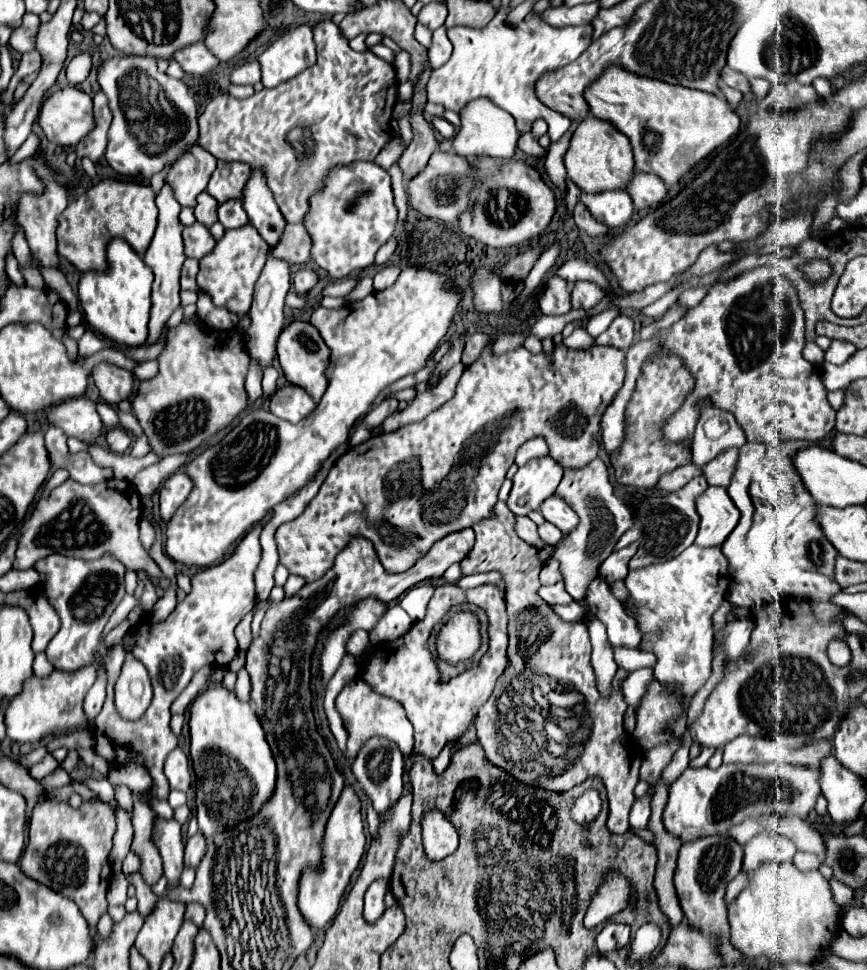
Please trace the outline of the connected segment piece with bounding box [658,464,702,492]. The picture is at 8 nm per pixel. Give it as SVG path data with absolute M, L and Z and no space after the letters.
M684 464L672 472L666 472L660 480L658 480L658 488L664 490L680 490L684 484L688 484L694 476L700 476L702 472L694 466L694 464Z

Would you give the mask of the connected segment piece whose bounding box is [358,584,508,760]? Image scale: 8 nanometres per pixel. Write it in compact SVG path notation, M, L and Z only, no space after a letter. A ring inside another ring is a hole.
M442 584L436 588L436 594L432 596L424 620L414 622L412 628L398 640L372 644L370 652L360 656L358 662L362 680L370 684L376 694L394 698L404 706L406 716L414 726L414 752L434 760L446 744L458 742L458 738L474 722L478 708L490 698L498 676L506 668L506 648L508 648L508 612L504 592L500 592L492 584L482 584L468 590L462 590L456 584ZM466 602L476 604L488 616L488 650L478 664L442 682L436 658L428 650L428 638L432 634L432 628L442 623L448 616L450 608Z

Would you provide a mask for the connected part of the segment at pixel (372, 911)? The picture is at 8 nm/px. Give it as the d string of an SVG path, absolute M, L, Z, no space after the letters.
M380 878L376 882L370 884L370 888L366 890L366 898L364 898L364 918L368 922L376 922L382 912L386 910L384 908L384 892L388 890L388 880Z

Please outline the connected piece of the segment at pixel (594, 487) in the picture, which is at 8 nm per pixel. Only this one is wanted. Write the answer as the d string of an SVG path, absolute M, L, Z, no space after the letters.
M596 458L592 464L580 468L580 470L564 470L564 478L556 490L556 494L562 494L572 508L576 508L580 516L580 524L576 530L572 530L568 536L556 545L552 554L554 560L560 562L560 570L564 574L564 584L572 598L578 602L586 596L588 584L598 576L598 568L602 560L606 560L620 536L634 526L632 520L632 500L618 498L612 494L612 484L608 480L608 468L606 464Z

